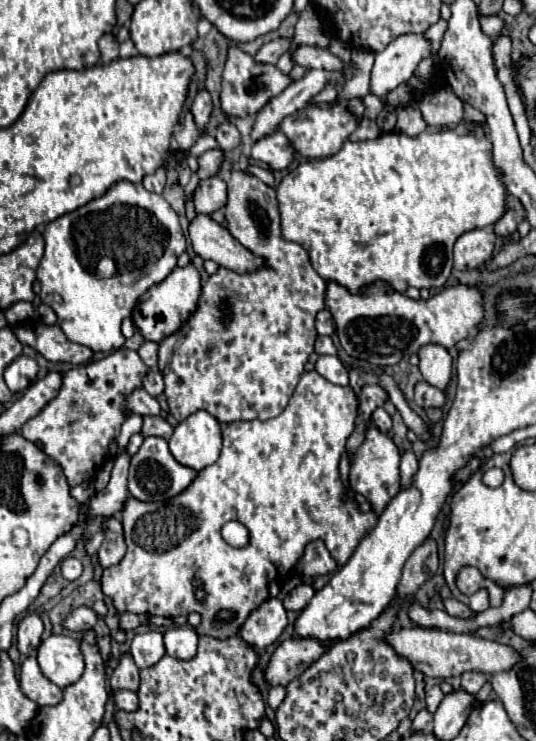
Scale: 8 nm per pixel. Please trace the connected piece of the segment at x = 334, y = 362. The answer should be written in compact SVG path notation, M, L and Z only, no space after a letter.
M320 356L316 360L316 372L332 384L348 386L348 370L338 356Z

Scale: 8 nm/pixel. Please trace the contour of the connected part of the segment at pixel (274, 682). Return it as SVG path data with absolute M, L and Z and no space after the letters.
M286 640L270 656L268 668L264 670L264 678L270 686L286 686L326 650L328 646L320 644L318 640Z

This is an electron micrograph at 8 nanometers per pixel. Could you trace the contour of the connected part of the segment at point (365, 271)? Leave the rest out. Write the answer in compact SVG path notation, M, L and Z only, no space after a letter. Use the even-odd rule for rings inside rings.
M460 122L456 128L448 130L432 130L428 128L416 138L410 138L400 132L382 134L376 140L366 142L350 142L346 140L340 152L334 156L328 156L324 160L306 160L298 164L296 170L288 172L282 182L276 188L278 202L280 202L280 216L282 216L282 238L300 244L308 250L312 268L324 278L324 280L336 280L338 284L344 284L350 292L358 292L364 284L372 280L386 280L392 284L394 290L404 292L408 286L416 288L440 288L448 280L448 272L452 270L452 246L460 234L474 228L486 228L492 226L506 210L506 188L500 180L498 170L492 164L492 144L486 138L484 130L480 126L468 126L466 122Z

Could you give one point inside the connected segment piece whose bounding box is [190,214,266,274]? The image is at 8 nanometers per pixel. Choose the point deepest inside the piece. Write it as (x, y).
(210, 241)

